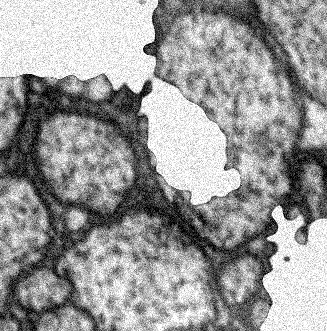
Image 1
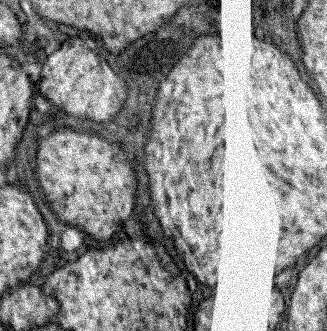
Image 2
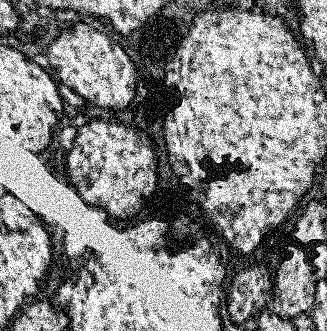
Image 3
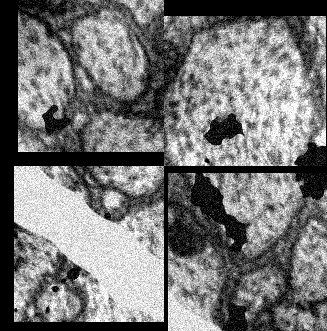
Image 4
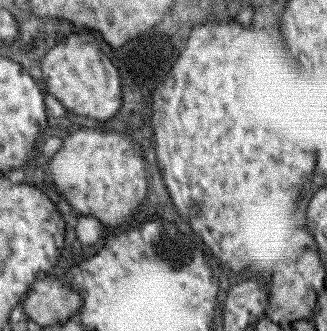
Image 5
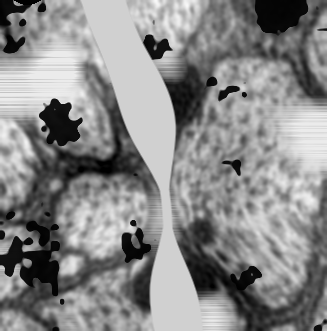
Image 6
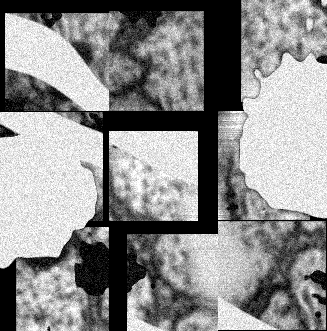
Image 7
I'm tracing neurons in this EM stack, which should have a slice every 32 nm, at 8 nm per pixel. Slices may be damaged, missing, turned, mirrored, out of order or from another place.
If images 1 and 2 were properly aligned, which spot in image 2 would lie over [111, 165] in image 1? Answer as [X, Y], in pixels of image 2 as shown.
[111, 192]

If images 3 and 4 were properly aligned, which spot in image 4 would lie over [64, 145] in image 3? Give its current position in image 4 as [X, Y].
[78, 129]

